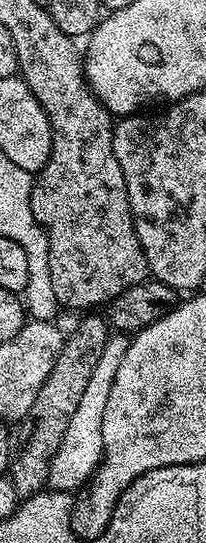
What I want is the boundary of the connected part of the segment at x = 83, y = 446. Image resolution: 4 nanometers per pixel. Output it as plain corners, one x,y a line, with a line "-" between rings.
113,333
106,342
104,352
101,353
92,376
89,377
89,384
85,385
81,399
73,415
69,417
59,448
51,455
46,484
50,490
78,492
81,484
88,478
92,467
102,459
104,441
101,436
101,417
105,413
109,392
113,387
113,378
116,377
121,360
128,351
129,343
130,338
123,333

